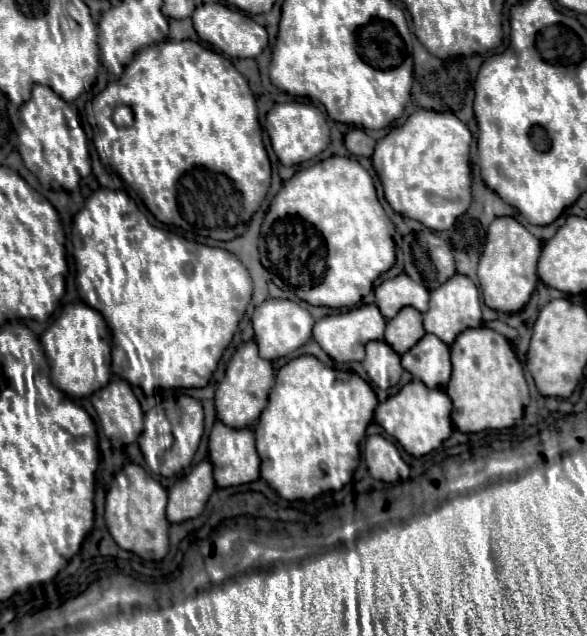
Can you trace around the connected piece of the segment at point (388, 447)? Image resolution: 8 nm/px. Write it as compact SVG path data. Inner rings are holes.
M368 436L364 458L370 474L376 480L398 482L398 480L406 480L410 474L410 468L402 460L398 448L382 436Z

